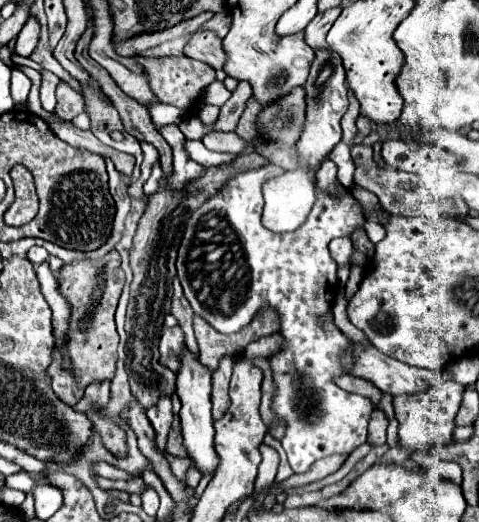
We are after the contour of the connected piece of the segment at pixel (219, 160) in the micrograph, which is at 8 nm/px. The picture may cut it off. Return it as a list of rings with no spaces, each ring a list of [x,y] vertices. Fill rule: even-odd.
[[[192,139],[184,141],[184,151],[188,153],[188,157],[192,157],[194,161],[198,161],[202,165],[222,165],[222,163],[228,163],[234,159],[234,155],[228,155],[228,153],[208,151],[202,145],[202,141],[192,141]]]

